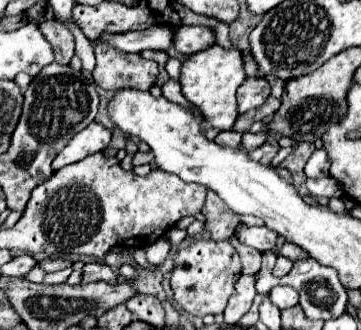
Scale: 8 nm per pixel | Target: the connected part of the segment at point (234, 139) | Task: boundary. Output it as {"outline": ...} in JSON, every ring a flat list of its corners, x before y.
{"outline":[[220,132,220,134,216,136,216,140,218,140,218,144,222,144,222,146,238,148,238,146,242,144,242,134,238,134,238,132]]}

